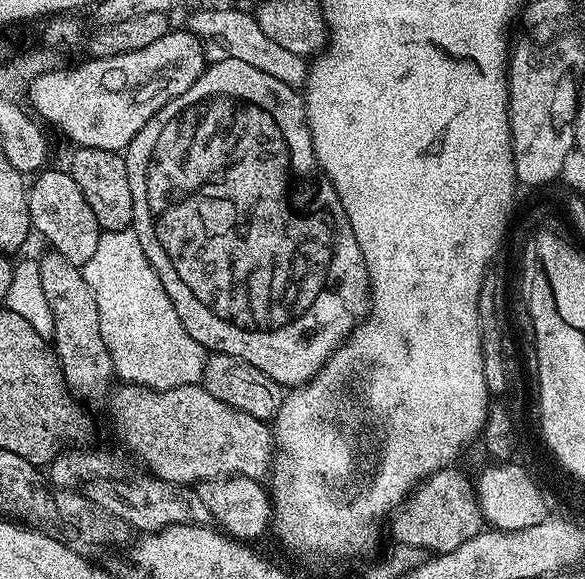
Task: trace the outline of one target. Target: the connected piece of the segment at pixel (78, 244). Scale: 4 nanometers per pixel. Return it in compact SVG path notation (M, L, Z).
M44 170L30 181L27 201L29 202L31 227L51 243L50 251L61 254L65 262L81 266L89 262L89 258L93 258L93 253L97 251L101 229L89 202L85 202L85 194L81 194L81 186L77 186L70 171L51 171Z

